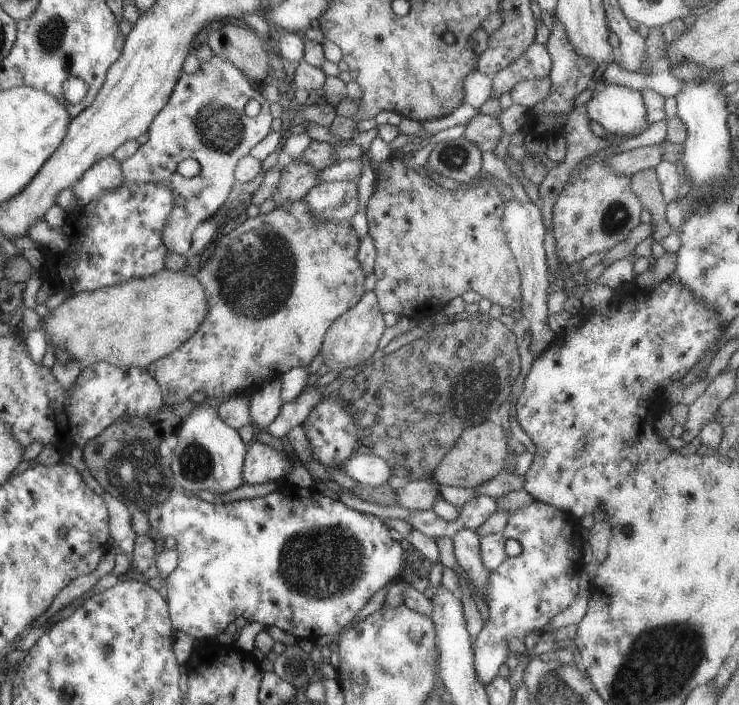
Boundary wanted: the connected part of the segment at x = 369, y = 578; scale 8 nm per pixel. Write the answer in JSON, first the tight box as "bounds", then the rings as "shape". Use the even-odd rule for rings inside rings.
{"bounds":[145,483,408,642],"shape":[[[288,483],[282,484],[271,494],[253,498],[251,500],[235,500],[227,504],[216,502],[208,504],[197,498],[195,494],[187,494],[178,485],[174,485],[169,492],[167,500],[152,506],[145,512],[149,526],[158,531],[160,536],[171,537],[177,550],[177,567],[165,578],[165,596],[169,619],[175,631],[182,631],[191,639],[215,640],[219,634],[224,633],[226,626],[237,618],[244,617],[247,622],[259,622],[263,627],[275,626],[283,632],[289,632],[296,640],[307,639],[315,642],[318,636],[335,634],[346,627],[357,612],[369,599],[390,580],[404,572],[405,556],[408,548],[404,543],[390,540],[389,529],[385,526],[383,518],[351,510],[337,498],[327,498],[317,490],[299,488]]]}

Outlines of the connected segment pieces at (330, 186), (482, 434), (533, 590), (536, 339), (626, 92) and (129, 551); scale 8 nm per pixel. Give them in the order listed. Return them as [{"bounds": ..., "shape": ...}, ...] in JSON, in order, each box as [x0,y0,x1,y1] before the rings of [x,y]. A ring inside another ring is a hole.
[{"bounds":[304,181,359,221],"shape":[[[351,181],[320,182],[304,196],[309,214],[317,220],[351,221],[359,208],[357,188]]]},{"bounds":[431,419,509,487],"shape":[[[487,419],[480,424],[466,427],[453,448],[441,458],[432,473],[431,480],[437,486],[477,487],[494,478],[506,467],[509,456],[509,442],[501,426],[489,422]]]},{"bounds":[472,500,584,687],"shape":[[[537,500],[515,510],[508,517],[500,534],[505,540],[517,541],[521,552],[513,558],[506,557],[491,571],[483,590],[487,619],[472,643],[473,668],[483,687],[493,680],[499,667],[511,654],[507,646],[510,639],[522,640],[530,632],[540,630],[573,601],[583,566],[584,541],[578,528],[578,522],[571,514]]]},{"bounds":[501,198,554,358],"shape":[[[509,198],[509,200],[504,199],[503,212],[501,212],[501,228],[503,228],[505,240],[517,264],[521,278],[520,312],[523,318],[529,322],[531,342],[528,349],[533,358],[541,354],[554,339],[553,332],[549,332],[549,328],[545,326],[545,318],[549,314],[546,310],[546,298],[550,282],[548,281],[546,255],[543,248],[545,228],[542,224],[539,207],[537,204],[522,203],[515,198]]]},{"bounds":[584,80,649,136],"shape":[[[597,80],[591,98],[584,104],[588,118],[615,136],[637,136],[649,124],[645,120],[642,95],[639,91],[625,86],[613,86]]]},{"bounds":[101,490,136,561],"shape":[[[103,490],[101,498],[105,502],[108,530],[110,538],[113,540],[113,546],[130,561],[133,556],[133,544],[136,536],[131,528],[131,514],[127,511],[125,503],[113,498],[109,492]]]}]

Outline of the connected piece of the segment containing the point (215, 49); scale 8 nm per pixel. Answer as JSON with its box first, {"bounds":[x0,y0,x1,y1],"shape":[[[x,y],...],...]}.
{"bounds":[207,21,268,87],"shape":[[[224,21],[217,30],[209,31],[207,45],[213,56],[241,70],[241,74],[260,87],[268,74],[268,58],[261,46],[262,35],[248,26],[233,26]]]}

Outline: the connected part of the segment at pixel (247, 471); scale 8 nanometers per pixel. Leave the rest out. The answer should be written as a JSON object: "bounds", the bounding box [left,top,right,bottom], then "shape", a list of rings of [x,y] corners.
{"bounds":[241,441,291,485],"shape":[[[255,441],[247,448],[241,470],[242,484],[256,485],[278,482],[289,473],[291,462],[286,454],[271,445]]]}

